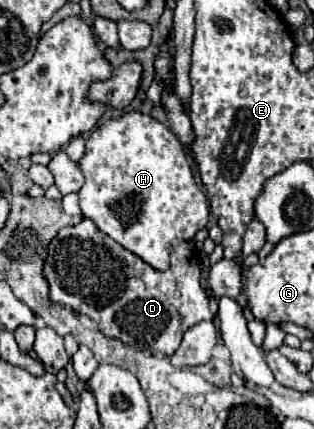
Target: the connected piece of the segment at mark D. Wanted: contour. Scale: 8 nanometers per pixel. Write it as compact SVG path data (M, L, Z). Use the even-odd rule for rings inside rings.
M83 219L79 225L63 227L53 237L43 261L43 277L49 283L53 303L91 317L107 337L167 357L177 351L187 329L213 319L207 293L201 287L199 257L189 241L173 249L173 263L167 271L157 271L101 233L93 221Z

